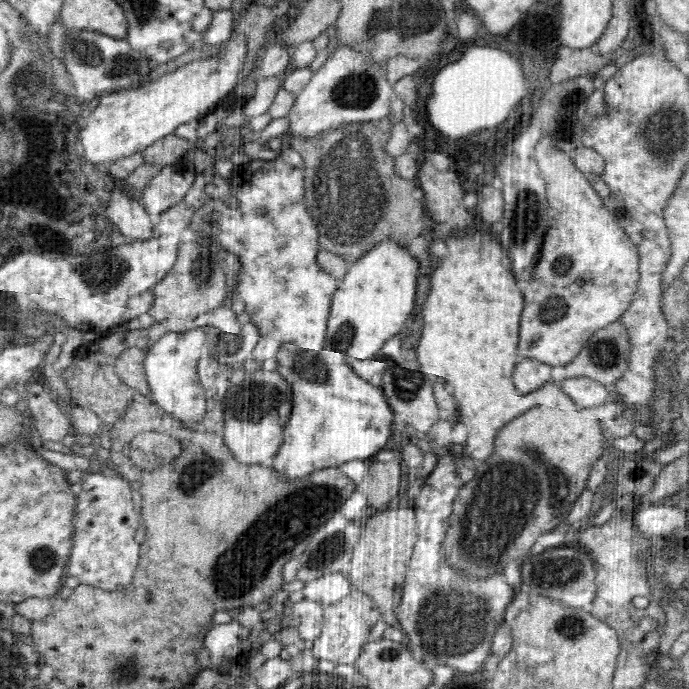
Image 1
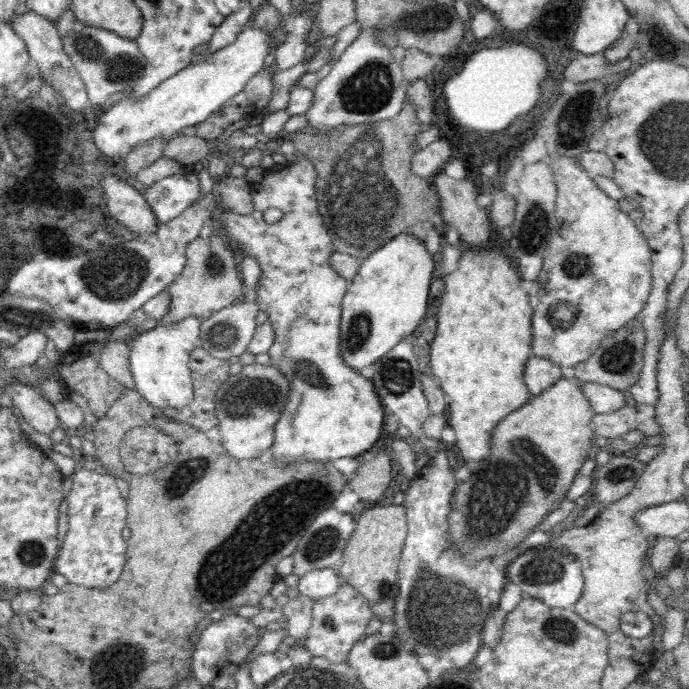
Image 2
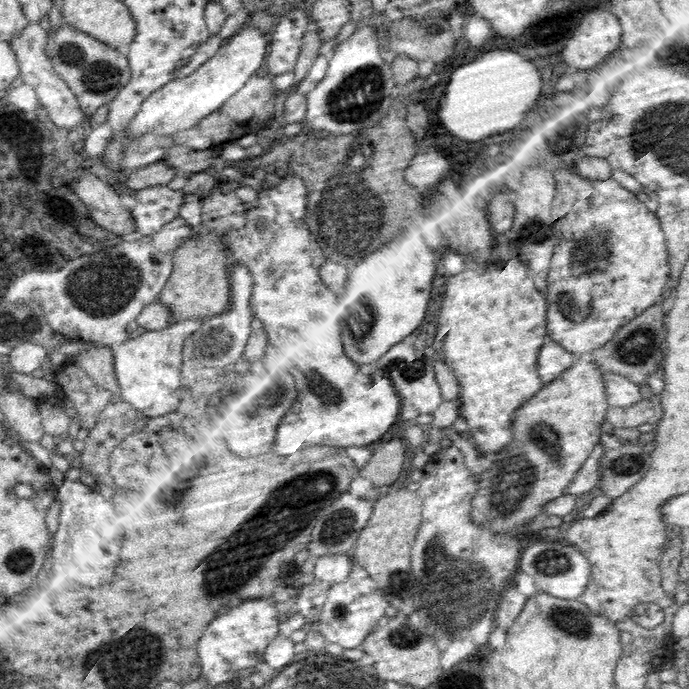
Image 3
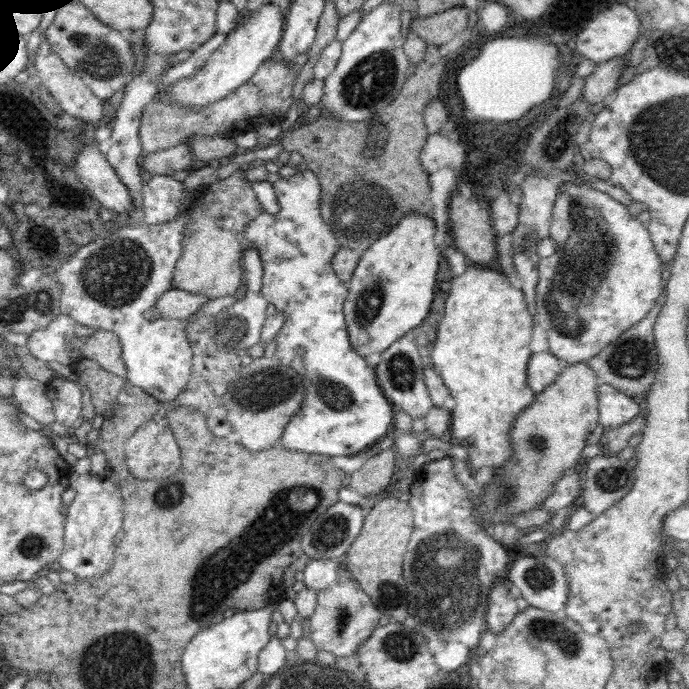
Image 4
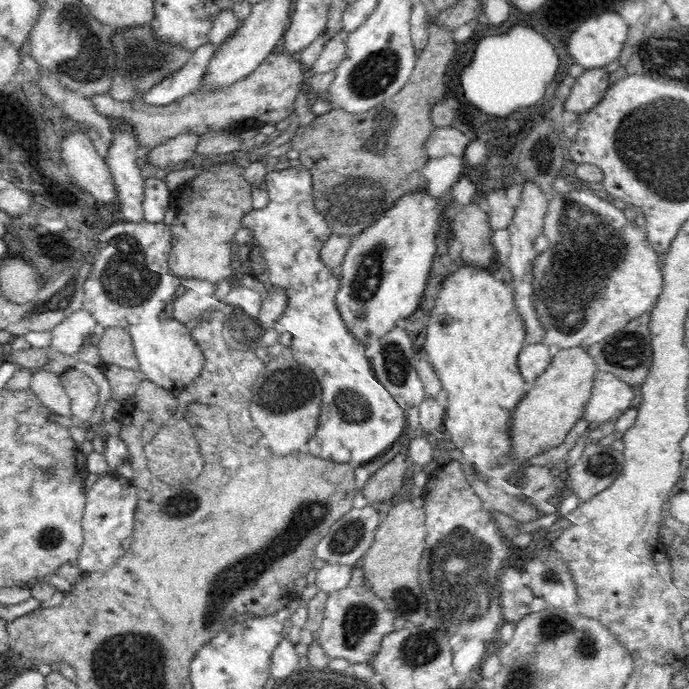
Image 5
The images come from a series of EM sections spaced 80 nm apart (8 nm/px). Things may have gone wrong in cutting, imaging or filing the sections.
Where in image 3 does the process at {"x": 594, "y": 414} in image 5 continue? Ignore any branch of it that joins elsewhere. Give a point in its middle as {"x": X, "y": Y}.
{"x": 621, "y": 392}

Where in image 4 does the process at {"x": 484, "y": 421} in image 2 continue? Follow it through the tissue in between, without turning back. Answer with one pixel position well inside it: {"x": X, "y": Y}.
{"x": 482, "y": 351}

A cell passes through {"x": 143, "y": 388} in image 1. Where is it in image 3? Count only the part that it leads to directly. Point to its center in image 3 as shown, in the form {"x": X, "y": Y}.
{"x": 99, "y": 363}

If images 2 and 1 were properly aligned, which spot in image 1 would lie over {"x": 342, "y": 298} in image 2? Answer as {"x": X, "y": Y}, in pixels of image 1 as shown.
{"x": 331, "y": 296}

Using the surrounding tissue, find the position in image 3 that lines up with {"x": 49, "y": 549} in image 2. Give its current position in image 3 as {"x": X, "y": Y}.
{"x": 38, "y": 561}

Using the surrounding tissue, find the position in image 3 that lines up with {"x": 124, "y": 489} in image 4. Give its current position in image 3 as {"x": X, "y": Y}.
{"x": 113, "y": 501}

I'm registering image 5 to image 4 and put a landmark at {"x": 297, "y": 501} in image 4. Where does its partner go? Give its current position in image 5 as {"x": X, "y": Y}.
{"x": 313, "y": 511}

